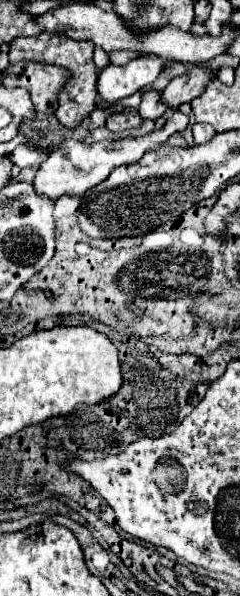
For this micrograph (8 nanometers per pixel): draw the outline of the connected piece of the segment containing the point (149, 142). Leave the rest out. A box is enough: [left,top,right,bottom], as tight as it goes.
[33,111,189,199]

